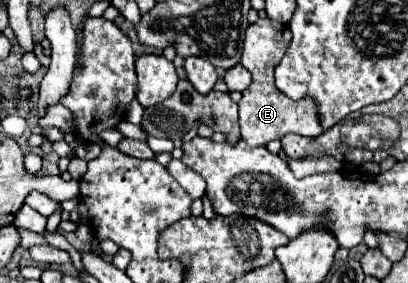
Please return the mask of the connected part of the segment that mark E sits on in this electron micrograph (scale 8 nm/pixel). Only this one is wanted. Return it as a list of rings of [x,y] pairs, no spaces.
[[[259,19],[257,23],[247,27],[241,65],[251,73],[253,81],[242,92],[242,98],[238,102],[238,113],[241,135],[249,145],[265,145],[273,139],[285,137],[287,133],[297,133],[303,137],[317,137],[323,133],[323,129],[319,127],[319,115],[315,115],[315,103],[311,103],[309,99],[295,103],[275,87],[273,69],[285,55],[289,41],[291,31],[283,23],[275,23],[271,19]]]

